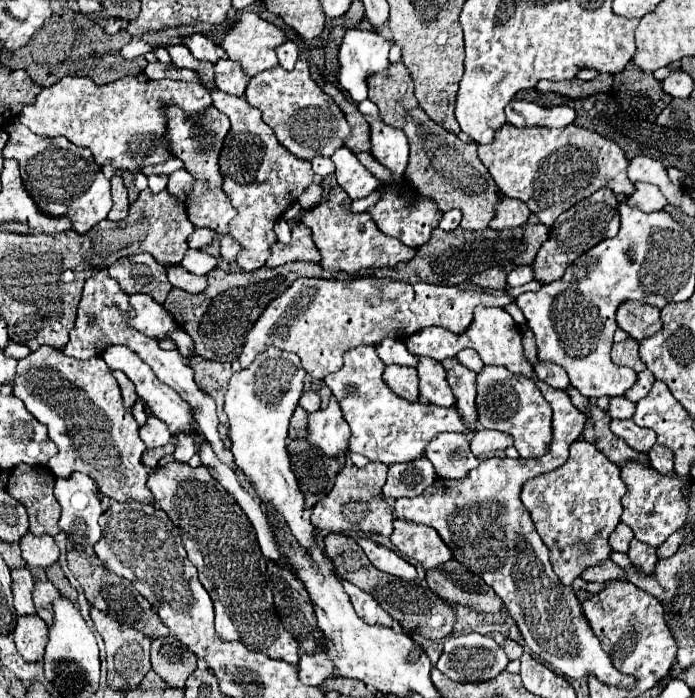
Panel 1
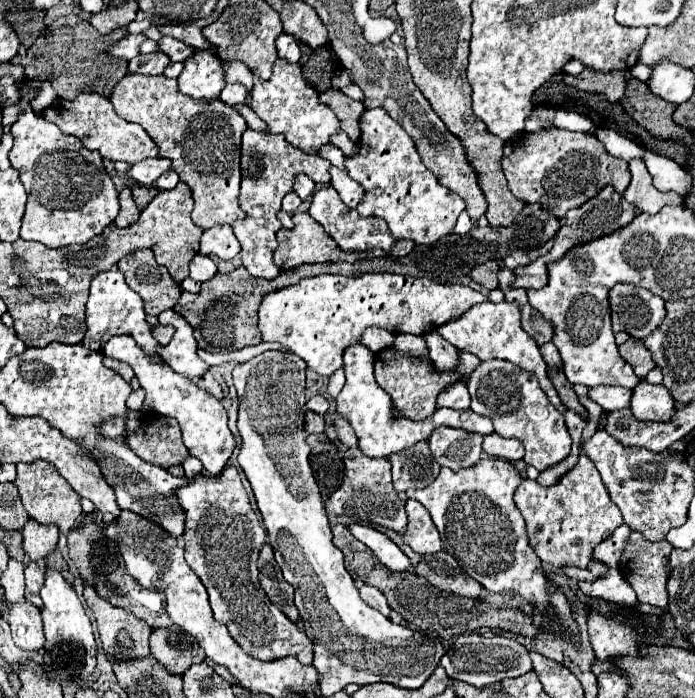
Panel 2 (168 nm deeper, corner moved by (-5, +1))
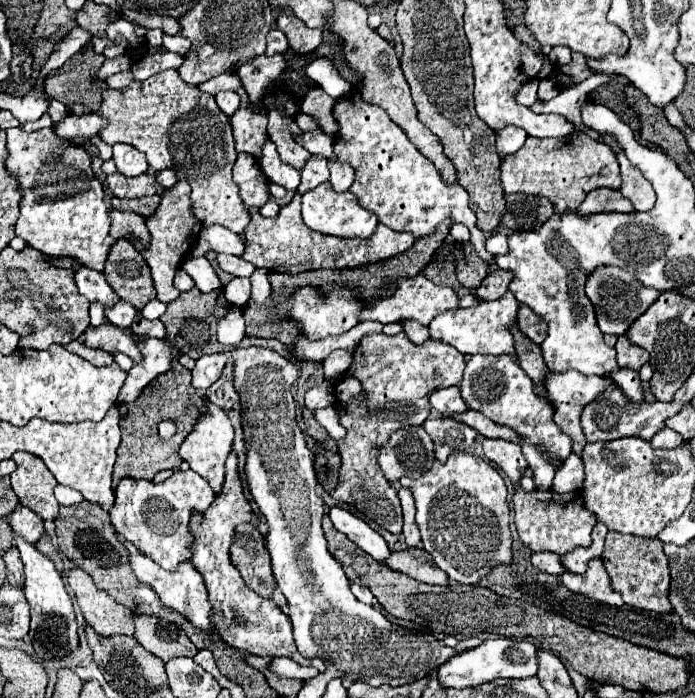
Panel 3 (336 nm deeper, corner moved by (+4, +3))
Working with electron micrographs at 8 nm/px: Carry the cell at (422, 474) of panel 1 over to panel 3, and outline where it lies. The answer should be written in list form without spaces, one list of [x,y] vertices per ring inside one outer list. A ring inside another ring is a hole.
[[[422,426],[396,430],[380,450],[378,464],[388,482],[396,482],[402,476],[418,478],[434,464],[432,440]]]

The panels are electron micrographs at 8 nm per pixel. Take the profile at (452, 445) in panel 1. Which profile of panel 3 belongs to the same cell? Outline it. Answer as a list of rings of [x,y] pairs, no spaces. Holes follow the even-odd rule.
[[[448,416],[428,418],[422,426],[434,442],[434,458],[438,462],[444,462],[454,452],[466,452],[476,438],[476,432],[470,426]]]

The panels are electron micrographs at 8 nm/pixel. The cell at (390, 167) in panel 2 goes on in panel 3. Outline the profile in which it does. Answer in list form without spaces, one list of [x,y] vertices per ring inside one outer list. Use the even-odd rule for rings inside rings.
[[[352,90],[336,102],[334,118],[340,124],[338,138],[334,138],[334,152],[340,162],[350,164],[356,172],[350,192],[366,210],[378,216],[380,224],[422,238],[430,236],[444,218],[450,218],[452,222],[462,222],[470,230],[474,252],[486,264],[494,262],[490,252],[484,248],[486,234],[476,228],[476,214],[468,206],[468,194],[464,188],[448,186],[436,166],[418,152],[402,128],[390,120],[386,110],[364,102],[358,92]]]

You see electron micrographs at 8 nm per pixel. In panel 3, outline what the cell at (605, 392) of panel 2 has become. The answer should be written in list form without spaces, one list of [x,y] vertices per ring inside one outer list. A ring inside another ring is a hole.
[[[568,370],[564,374],[556,374],[556,372],[550,372],[546,382],[544,382],[544,388],[548,392],[548,398],[554,406],[554,422],[558,424],[558,428],[570,436],[574,446],[572,446],[572,452],[580,454],[582,448],[586,446],[586,438],[583,433],[580,417],[582,414],[582,408],[586,404],[590,404],[596,396],[600,396],[606,388],[614,388],[616,384],[612,382],[612,378],[602,378],[602,376],[584,376],[580,372],[574,372],[574,370]]]

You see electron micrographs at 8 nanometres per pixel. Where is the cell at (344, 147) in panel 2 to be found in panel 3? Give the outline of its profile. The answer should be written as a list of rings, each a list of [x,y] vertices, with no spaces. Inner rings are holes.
[[[296,114],[296,124],[298,124],[298,128],[302,130],[302,132],[320,132],[322,128],[320,128],[320,124],[312,118],[312,116],[306,116],[306,114]]]

